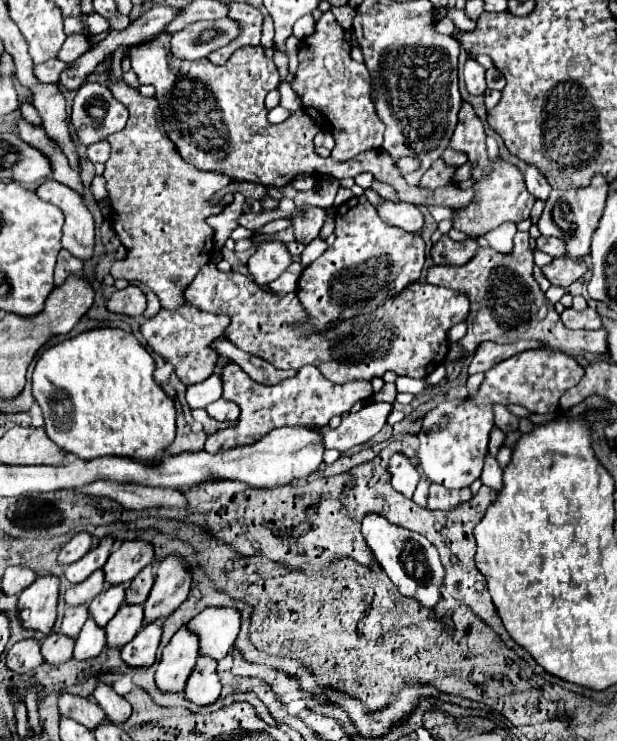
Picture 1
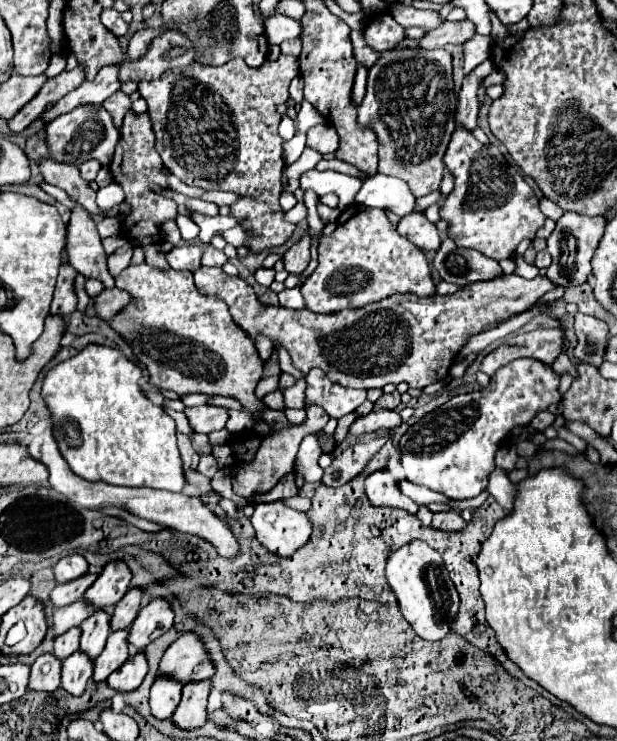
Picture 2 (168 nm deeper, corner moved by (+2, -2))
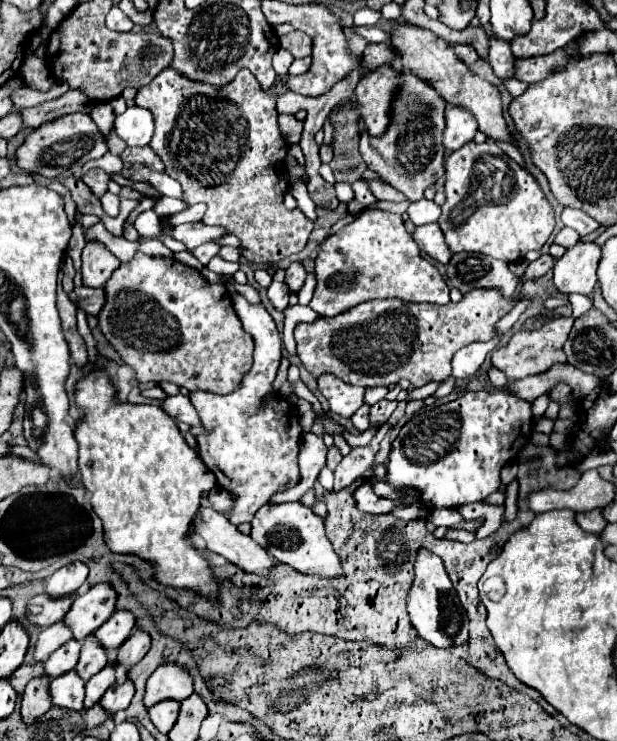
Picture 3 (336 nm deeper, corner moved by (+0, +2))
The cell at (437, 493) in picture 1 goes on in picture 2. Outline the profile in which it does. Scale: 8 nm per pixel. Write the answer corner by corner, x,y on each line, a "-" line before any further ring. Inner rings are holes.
447,511
447,513
435,513
431,525
439,531
449,531
451,533
451,531
465,529
467,523
461,519
461,515
457,511

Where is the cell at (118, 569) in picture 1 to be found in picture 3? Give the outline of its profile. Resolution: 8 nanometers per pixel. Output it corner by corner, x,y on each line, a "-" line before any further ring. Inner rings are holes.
97,583
89,591
75,599
69,613
65,615
67,625
73,631
75,639
85,639
91,631
99,629
105,623
117,603
117,591
109,583

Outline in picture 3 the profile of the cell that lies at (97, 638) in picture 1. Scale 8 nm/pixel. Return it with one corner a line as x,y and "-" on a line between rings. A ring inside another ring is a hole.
71,669
69,673
63,673
61,677
55,677
51,681
51,695
53,703
57,707
67,707
73,711
83,709
83,699
85,699
85,681
81,675

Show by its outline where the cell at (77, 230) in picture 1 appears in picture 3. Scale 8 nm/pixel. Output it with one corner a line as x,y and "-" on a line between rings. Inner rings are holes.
87,241
83,247
83,283
87,287
103,287
111,273
119,267
119,259
99,241

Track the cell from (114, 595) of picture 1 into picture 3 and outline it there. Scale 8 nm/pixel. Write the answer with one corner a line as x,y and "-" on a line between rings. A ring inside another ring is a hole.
89,633
89,635
83,639
81,657
79,657
79,663
77,663
77,667
75,667
77,673
81,673
81,677
87,681
87,679
91,679
97,671
101,671
107,661
109,661
107,651
101,649
95,633

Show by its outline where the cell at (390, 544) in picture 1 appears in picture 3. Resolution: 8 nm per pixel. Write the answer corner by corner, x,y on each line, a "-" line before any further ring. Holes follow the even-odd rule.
419,549
417,559
413,565
415,579
411,589
407,591
407,613
411,617
413,627
417,629
419,637
423,637
427,643
435,647
451,647
467,641
467,613
461,607
457,593
451,585
451,579
445,571
445,565
441,557
431,553
429,549

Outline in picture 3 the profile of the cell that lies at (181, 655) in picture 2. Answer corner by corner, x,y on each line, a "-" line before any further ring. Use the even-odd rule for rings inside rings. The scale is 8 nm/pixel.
167,663
167,665
161,665
161,669
155,669
147,679
147,691
145,691
143,703
151,707
163,699
183,701
193,691
195,691
193,677
189,669
179,663

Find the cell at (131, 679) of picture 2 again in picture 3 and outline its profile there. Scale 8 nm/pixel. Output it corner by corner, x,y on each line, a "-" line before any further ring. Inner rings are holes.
127,677
121,685
113,685
105,691
105,695
101,697
101,705
109,711
109,713
115,713
119,709
125,709
129,705
129,701
133,699
135,695
135,685
133,681

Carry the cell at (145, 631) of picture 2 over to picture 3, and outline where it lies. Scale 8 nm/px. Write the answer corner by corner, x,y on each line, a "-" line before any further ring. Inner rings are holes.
133,629
131,635
127,637
127,641
119,647
117,663
121,663
127,669
131,669
149,651
149,645
151,645
149,633
143,631
143,629

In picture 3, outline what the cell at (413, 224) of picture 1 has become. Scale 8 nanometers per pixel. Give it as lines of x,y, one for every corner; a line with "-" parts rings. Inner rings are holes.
437,223
415,227
415,231
413,231
413,241
419,245
421,251
425,251
427,255
431,255
435,261
447,265
447,261
449,261
449,257
451,257
451,251
449,251
449,247
445,245
443,233
441,233
441,229
439,229

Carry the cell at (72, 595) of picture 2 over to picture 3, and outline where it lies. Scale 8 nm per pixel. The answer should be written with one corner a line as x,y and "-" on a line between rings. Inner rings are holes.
47,593
33,597
27,603
27,617
33,625
41,625
47,627
51,623
57,623
65,617
65,613
69,611
71,603
77,599
77,593
69,593
69,597
51,597

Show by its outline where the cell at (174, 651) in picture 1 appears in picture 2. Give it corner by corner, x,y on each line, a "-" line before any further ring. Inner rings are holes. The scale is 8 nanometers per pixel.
155,679
151,687
151,715
155,719
169,719
181,699
181,685
173,679

